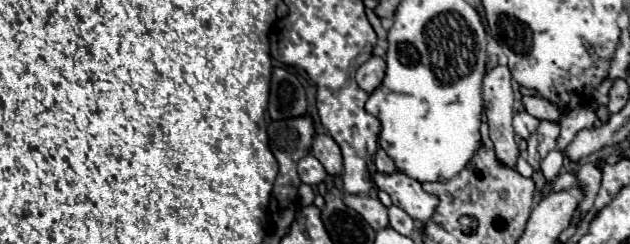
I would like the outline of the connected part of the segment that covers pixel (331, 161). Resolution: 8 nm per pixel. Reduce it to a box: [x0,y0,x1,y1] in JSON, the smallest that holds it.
[311,134,343,174]

